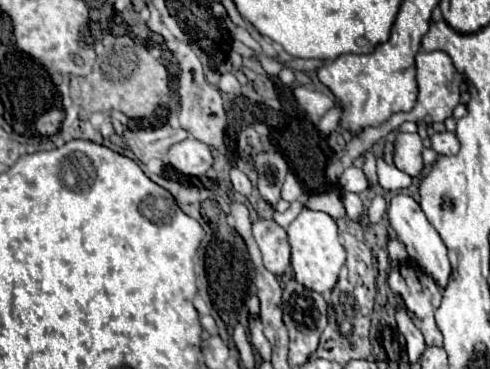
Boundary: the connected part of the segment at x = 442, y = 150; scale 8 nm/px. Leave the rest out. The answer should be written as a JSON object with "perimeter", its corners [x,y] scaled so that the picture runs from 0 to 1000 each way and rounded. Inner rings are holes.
{"perimeter":[[[904,358],[904,363],[884,363],[880,369],[880,401],[892,417],[933,417],[937,407],[937,379],[929,358]]]}

